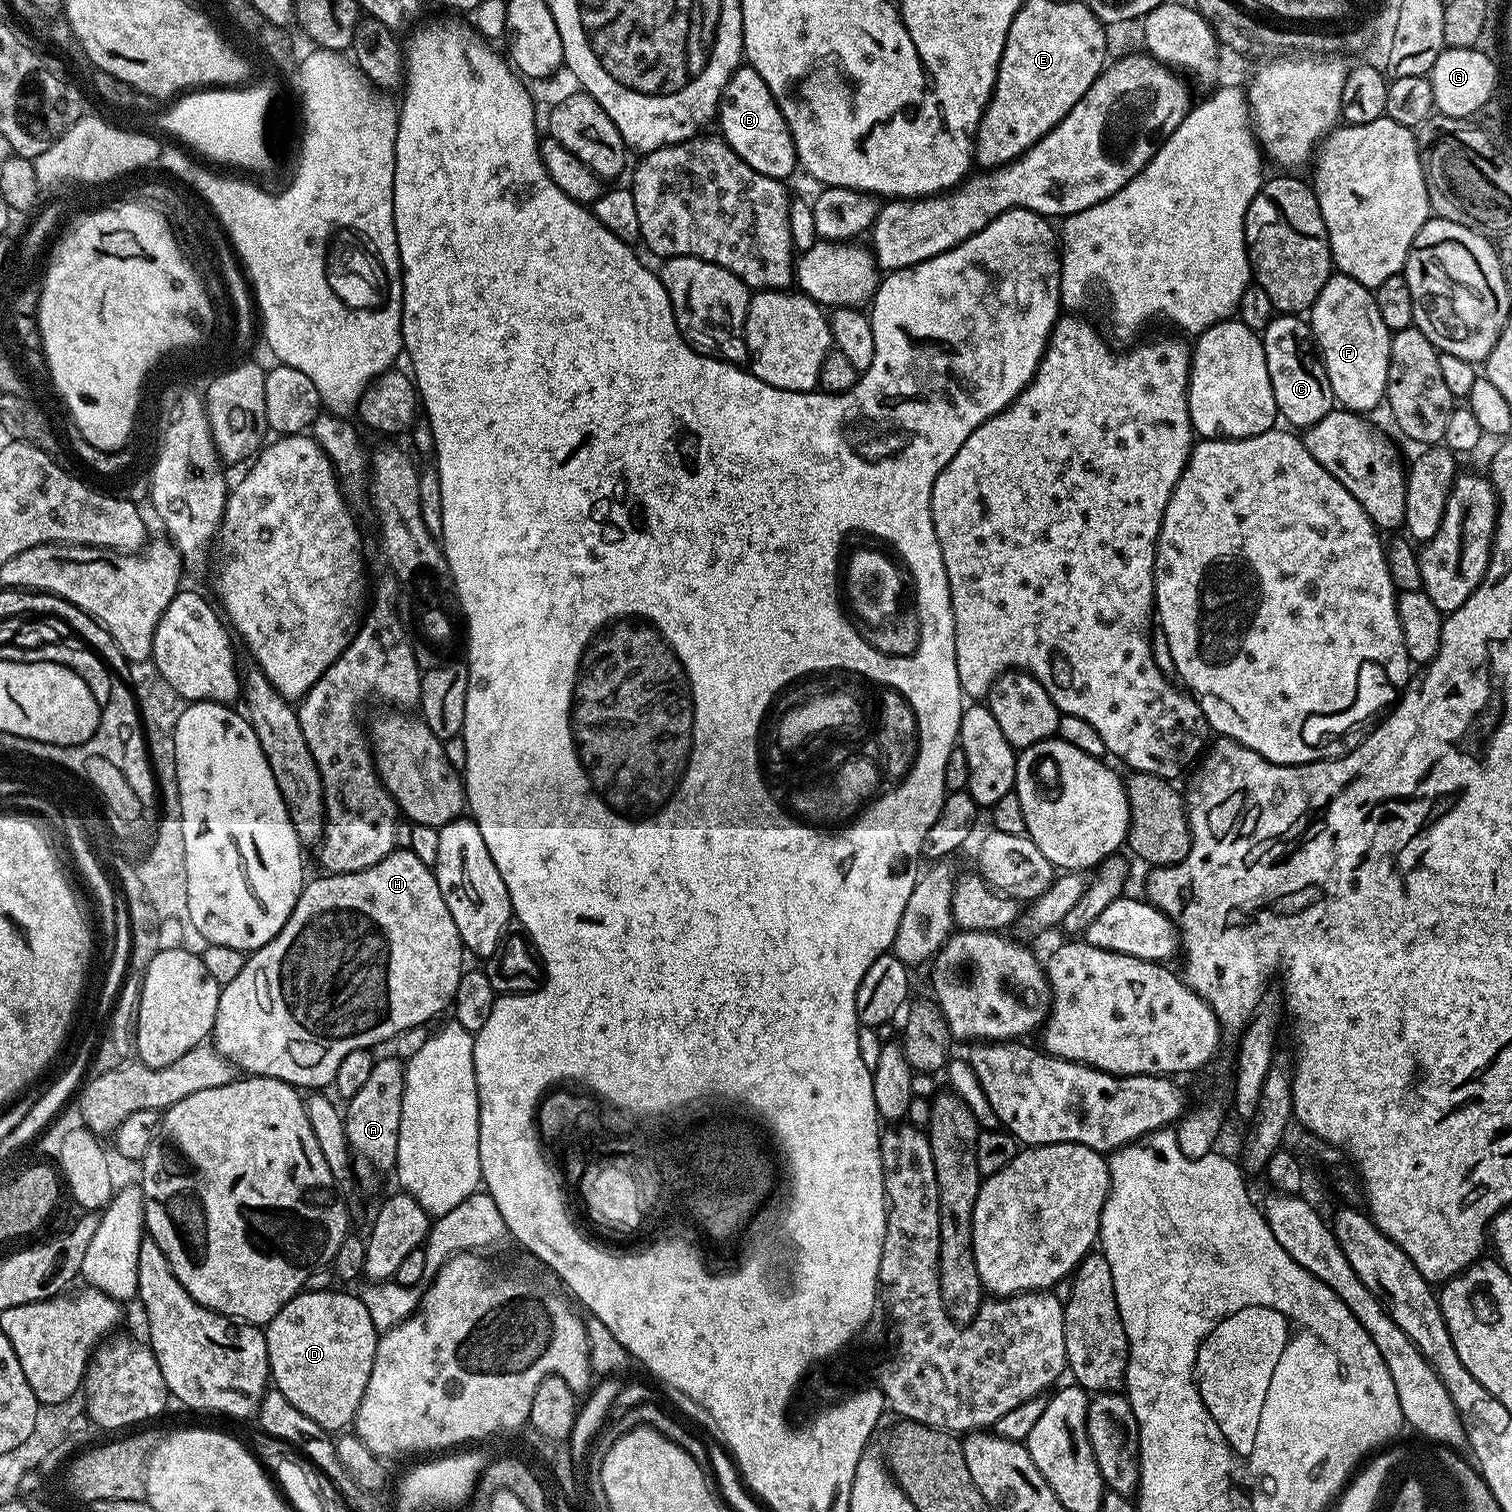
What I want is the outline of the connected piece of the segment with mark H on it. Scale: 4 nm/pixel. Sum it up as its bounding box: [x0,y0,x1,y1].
[211,850,466,1090]

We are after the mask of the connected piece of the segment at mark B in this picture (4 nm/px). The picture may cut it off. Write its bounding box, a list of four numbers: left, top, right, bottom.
[719,66,797,181]

